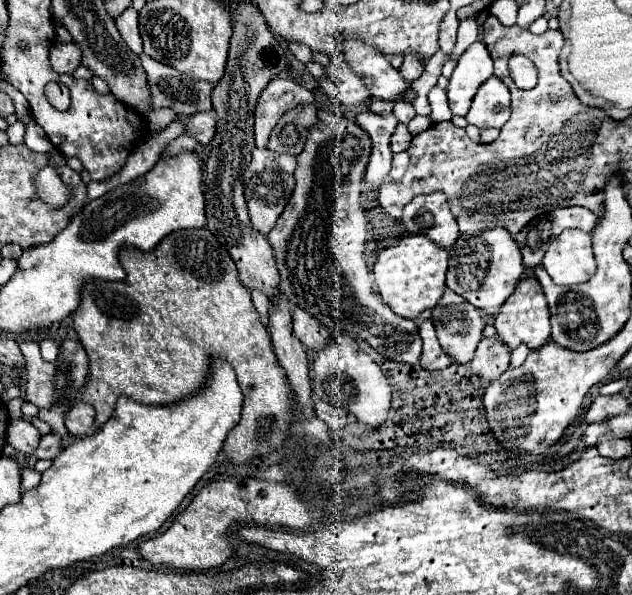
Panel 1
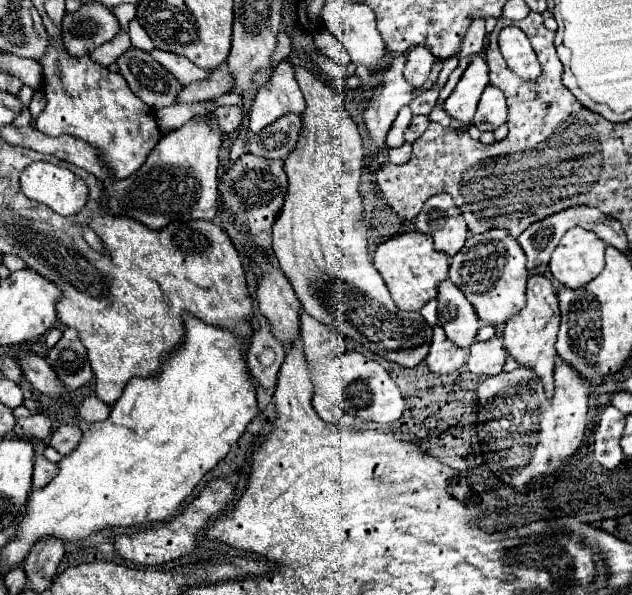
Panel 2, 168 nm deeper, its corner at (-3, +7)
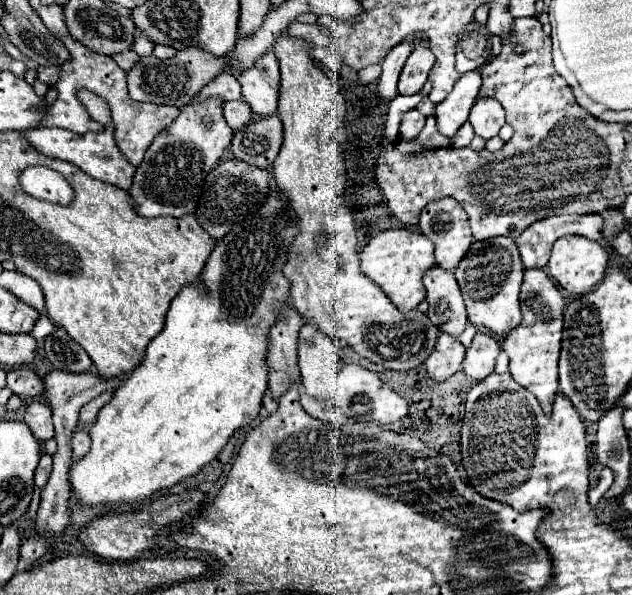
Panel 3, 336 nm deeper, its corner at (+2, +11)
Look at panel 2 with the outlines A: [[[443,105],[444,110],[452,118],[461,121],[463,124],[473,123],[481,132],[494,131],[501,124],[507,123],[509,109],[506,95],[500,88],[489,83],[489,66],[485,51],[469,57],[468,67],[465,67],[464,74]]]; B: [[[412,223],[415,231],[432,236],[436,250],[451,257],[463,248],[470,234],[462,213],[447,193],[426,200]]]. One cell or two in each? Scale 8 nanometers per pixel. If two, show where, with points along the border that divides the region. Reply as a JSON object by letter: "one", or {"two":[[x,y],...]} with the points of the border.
{"A":{"two":[[488,82],[477,101],[471,122]]},"B":"one"}

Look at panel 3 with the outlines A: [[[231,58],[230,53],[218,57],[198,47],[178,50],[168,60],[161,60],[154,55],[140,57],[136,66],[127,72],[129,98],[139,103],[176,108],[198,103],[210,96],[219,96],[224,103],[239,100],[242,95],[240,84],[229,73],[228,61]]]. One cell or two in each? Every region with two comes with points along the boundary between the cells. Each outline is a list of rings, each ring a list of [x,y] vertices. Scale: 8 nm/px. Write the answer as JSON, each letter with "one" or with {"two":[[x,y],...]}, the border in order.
{"A":{"two":[[228,71],[222,71],[211,79],[191,102]]}}

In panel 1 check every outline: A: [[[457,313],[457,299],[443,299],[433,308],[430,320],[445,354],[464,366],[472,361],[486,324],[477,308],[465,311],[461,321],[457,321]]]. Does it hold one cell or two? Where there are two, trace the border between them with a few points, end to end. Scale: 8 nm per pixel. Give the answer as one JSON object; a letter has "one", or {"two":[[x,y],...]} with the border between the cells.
{"A":"one"}

